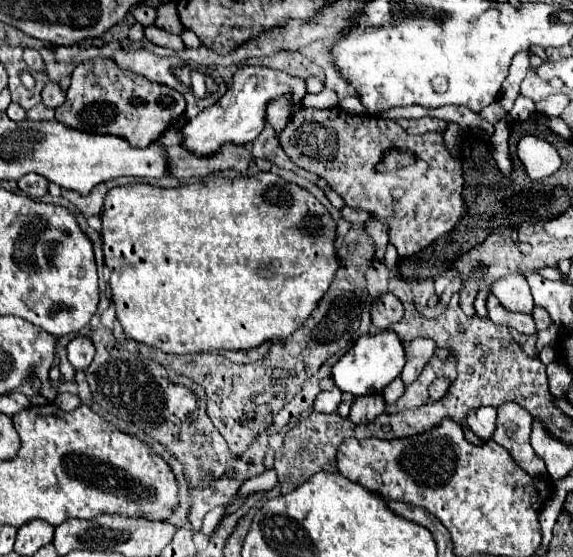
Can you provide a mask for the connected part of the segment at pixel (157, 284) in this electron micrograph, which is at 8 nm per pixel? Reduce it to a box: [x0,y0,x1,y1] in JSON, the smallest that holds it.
[102,173,338,355]

